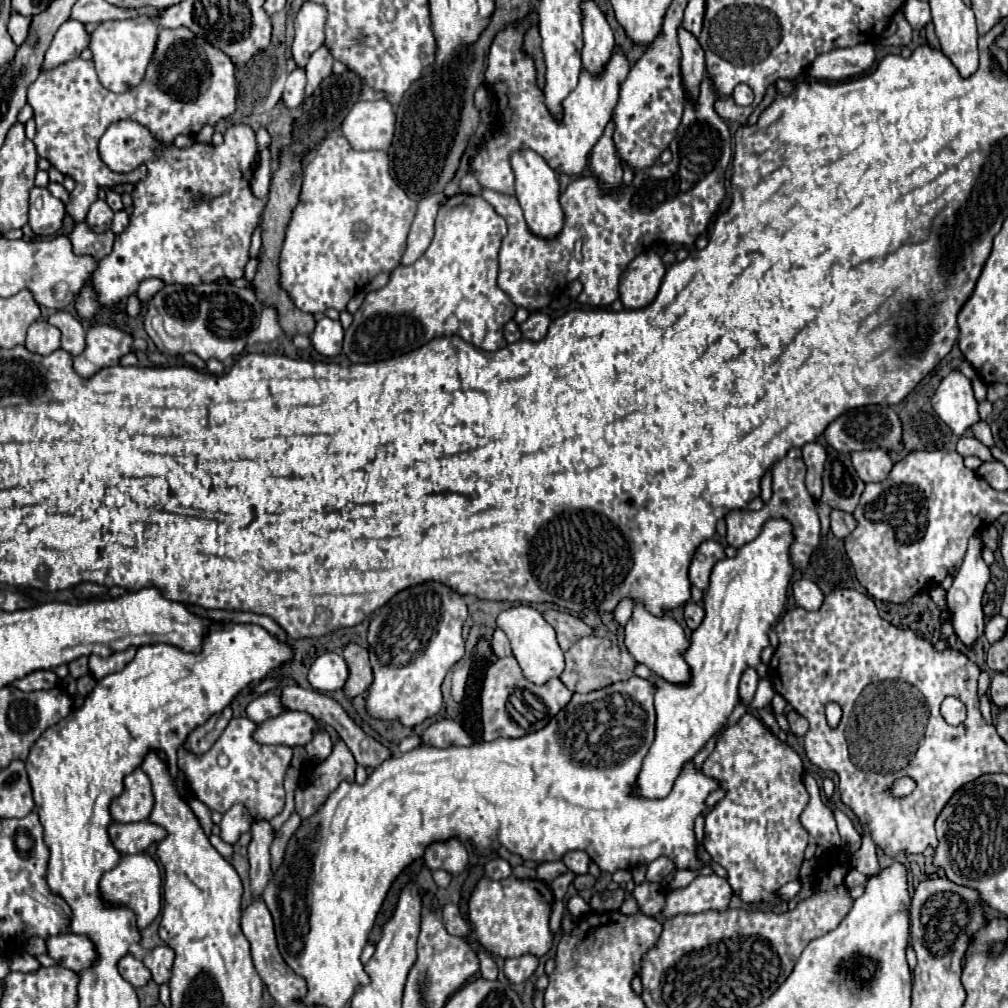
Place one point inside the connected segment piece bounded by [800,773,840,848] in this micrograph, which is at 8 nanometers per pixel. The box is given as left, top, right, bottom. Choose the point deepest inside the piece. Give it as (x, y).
(817, 818)

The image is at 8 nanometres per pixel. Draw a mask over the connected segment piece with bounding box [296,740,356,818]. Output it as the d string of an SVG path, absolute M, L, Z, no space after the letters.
M340 740L328 760L308 766L308 786L296 790L296 814L306 818L314 814L326 800L330 792L338 788L342 780L354 782L356 760L348 746Z

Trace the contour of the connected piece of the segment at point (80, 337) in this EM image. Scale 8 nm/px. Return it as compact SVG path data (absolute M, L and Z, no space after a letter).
M56 312L48 318L48 322L62 332L62 350L76 356L86 348L86 342L84 342L86 330L76 316L72 316L70 312Z

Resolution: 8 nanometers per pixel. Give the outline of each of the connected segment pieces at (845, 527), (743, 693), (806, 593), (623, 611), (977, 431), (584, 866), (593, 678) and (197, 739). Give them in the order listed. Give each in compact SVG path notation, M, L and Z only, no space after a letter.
M832 510L832 534L836 538L846 538L852 530L856 528L856 520L852 514L848 512L842 512L842 510Z
M746 668L744 670L744 674L740 678L740 698L746 704L752 702L754 692L756 692L756 686L758 686L758 680L760 680L760 676L758 676L758 672L754 668Z
M804 578L792 584L792 594L794 594L796 604L804 610L818 610L824 600L822 590L814 582L804 580Z
M624 598L620 604L618 604L618 608L616 608L616 612L614 612L614 620L620 624L620 626L624 626L628 620L630 620L630 616L632 616L632 606L634 602L630 600L630 598Z
M978 422L978 424L974 424L974 426L972 426L972 432L974 432L974 436L976 436L984 446L988 446L988 448L994 446L992 432L990 432L990 428L988 428L986 422Z
M572 850L572 852L566 852L564 854L562 862L574 874L586 874L588 872L588 866L590 866L590 856L586 852L582 852L582 850Z
M598 636L580 638L576 644L572 644L572 648L568 648L568 652L564 652L564 656L566 656L566 668L560 680L568 690L580 694L606 688L620 680L628 680L636 668L636 660L628 654L628 650L620 650L608 638L598 638Z
M226 706L222 710L222 714L210 716L202 726L196 726L190 732L190 736L186 740L186 748L190 752L194 752L194 754L204 754L206 750L210 750L212 744L216 742L216 738L224 732L224 728L230 722L230 718L232 718L232 708L230 706Z

